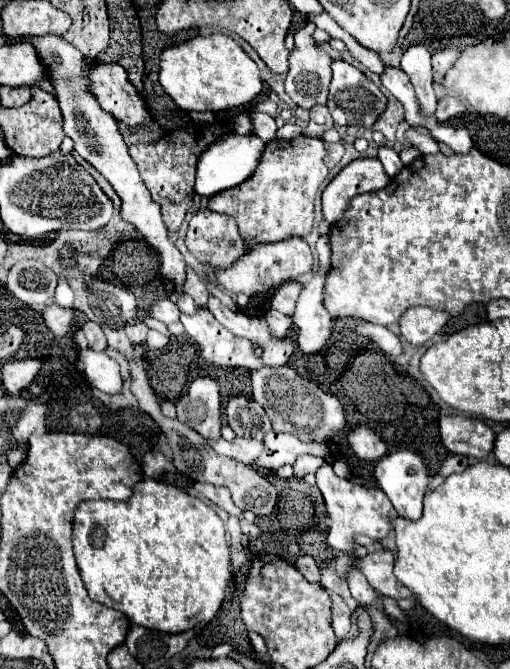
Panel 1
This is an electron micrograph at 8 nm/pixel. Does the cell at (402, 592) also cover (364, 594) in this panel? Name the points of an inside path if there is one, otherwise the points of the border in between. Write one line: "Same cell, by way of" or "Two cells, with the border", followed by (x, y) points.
Two cells, with the border (356, 565), (379, 596)

